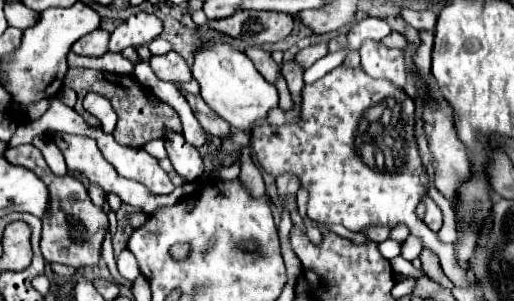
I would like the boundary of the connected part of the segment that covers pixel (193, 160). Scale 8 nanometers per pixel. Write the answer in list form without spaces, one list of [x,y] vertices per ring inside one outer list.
[[[170,134],[170,138],[166,138],[166,150],[174,170],[184,178],[186,184],[196,184],[202,178],[204,174],[202,156],[194,146],[190,146],[184,140],[182,134]]]

